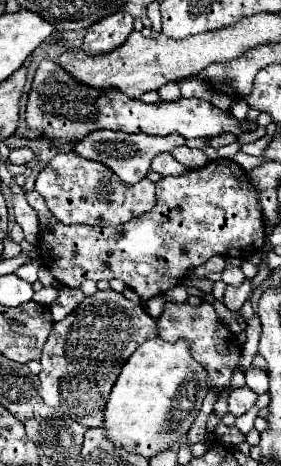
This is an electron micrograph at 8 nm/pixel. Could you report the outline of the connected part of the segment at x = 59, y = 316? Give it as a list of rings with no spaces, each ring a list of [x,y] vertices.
[[[63,286],[61,290],[59,290],[59,296],[57,296],[57,300],[51,304],[51,314],[53,314],[53,320],[55,322],[59,322],[59,320],[63,320],[69,312],[73,312],[77,306],[79,306],[79,302],[83,302],[83,292],[79,290],[79,288],[67,288],[67,286]]]

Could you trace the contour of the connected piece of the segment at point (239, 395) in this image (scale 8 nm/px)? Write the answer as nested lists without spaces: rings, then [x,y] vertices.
[[[203,302],[199,306],[191,306],[191,304],[165,304],[165,312],[163,316],[157,320],[157,328],[159,328],[159,336],[167,342],[177,342],[177,340],[187,340],[189,348],[191,348],[191,356],[207,370],[207,386],[211,390],[215,390],[217,394],[221,394],[223,390],[229,390],[227,402],[229,402],[229,414],[233,416],[241,416],[245,414],[257,400],[257,394],[251,392],[247,386],[235,388],[231,382],[231,376],[237,368],[237,360],[241,356],[241,344],[237,340],[237,336],[233,332],[229,332],[229,328],[219,320],[219,316],[215,314],[213,306]]]

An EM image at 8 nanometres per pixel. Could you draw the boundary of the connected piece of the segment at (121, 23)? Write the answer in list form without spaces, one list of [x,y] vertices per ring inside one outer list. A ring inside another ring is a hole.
[[[127,12],[111,14],[99,20],[99,24],[87,28],[83,40],[83,52],[89,56],[111,52],[119,48],[129,38],[131,32],[133,32],[133,16],[129,16]]]

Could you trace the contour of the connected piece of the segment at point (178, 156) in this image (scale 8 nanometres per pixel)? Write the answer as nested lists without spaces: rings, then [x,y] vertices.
[[[179,146],[177,150],[173,148],[169,154],[175,156],[175,160],[179,160],[187,168],[199,168],[207,162],[207,156],[203,154],[203,150],[193,150],[193,148],[187,148],[187,146]]]

